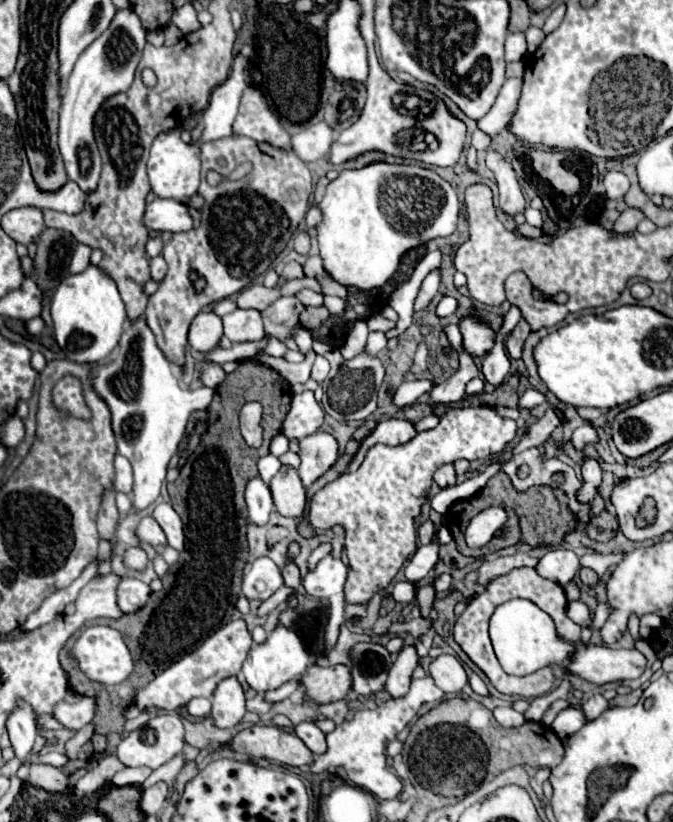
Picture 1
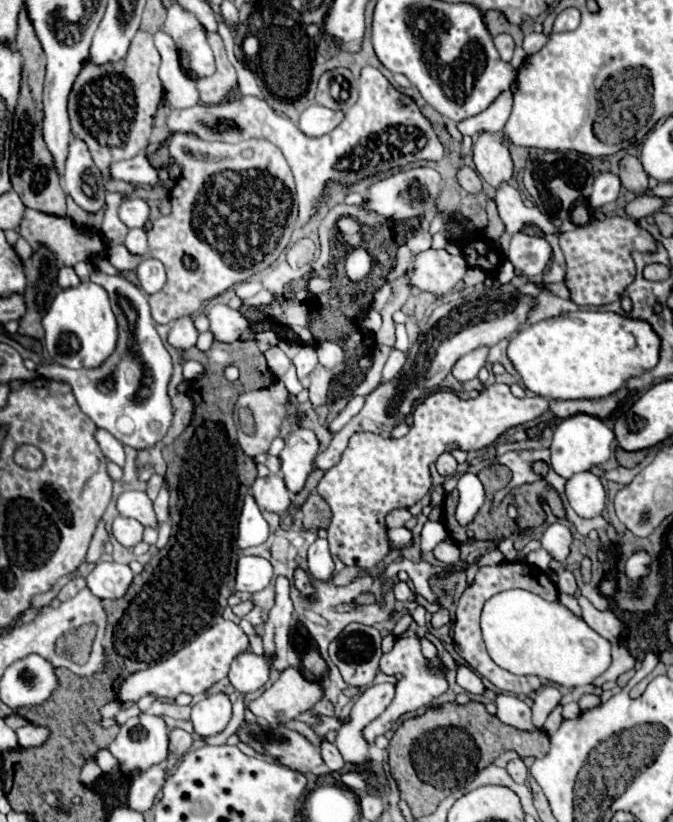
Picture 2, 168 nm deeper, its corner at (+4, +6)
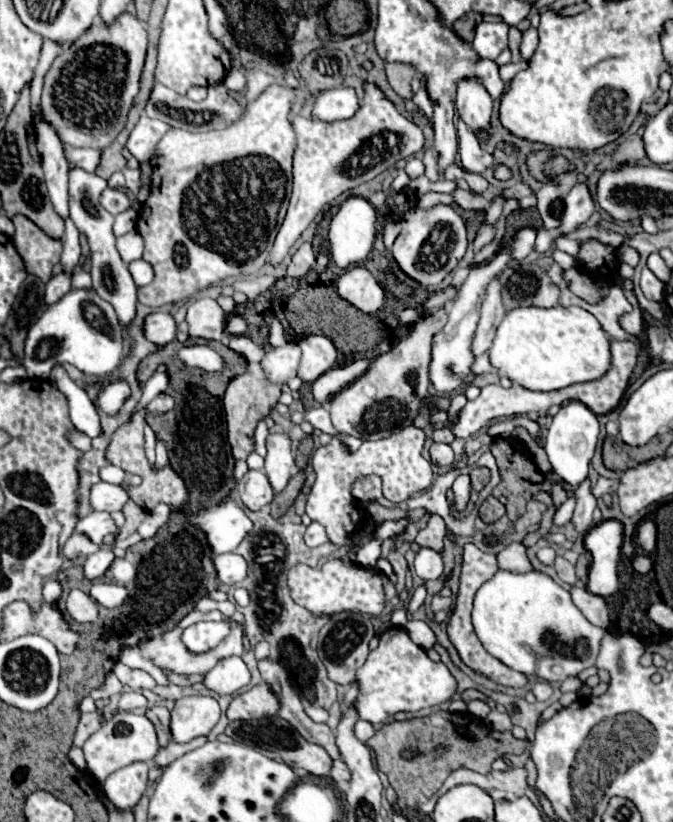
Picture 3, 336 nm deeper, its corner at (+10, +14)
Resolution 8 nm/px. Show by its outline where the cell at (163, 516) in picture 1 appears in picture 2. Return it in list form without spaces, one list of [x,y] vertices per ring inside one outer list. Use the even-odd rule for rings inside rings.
[[[124,492],[124,494],[120,494],[116,506],[122,516],[136,518],[144,526],[150,526],[156,530],[160,528],[156,512],[154,512],[154,504],[146,492]]]

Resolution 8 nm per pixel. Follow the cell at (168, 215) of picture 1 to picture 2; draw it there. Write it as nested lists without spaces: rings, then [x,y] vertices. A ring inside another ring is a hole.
[[[130,198],[120,204],[118,216],[128,228],[142,228],[150,218],[150,206],[142,198]]]

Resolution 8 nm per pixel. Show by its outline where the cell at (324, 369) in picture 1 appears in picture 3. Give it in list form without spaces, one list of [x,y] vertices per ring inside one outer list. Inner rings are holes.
[[[286,344],[282,348],[270,348],[264,354],[264,358],[260,360],[264,376],[270,384],[286,384],[288,380],[292,380],[298,372],[298,364],[300,364],[298,344]]]

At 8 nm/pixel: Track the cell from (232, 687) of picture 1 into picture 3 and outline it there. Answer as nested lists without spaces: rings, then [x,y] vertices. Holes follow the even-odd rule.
[[[186,696],[174,702],[170,718],[172,742],[184,744],[206,736],[220,718],[220,706],[212,696]]]

